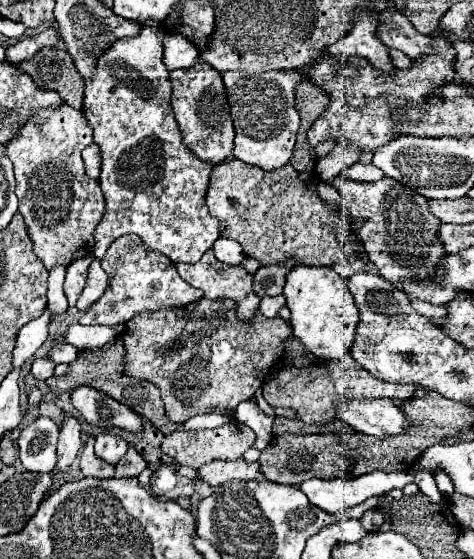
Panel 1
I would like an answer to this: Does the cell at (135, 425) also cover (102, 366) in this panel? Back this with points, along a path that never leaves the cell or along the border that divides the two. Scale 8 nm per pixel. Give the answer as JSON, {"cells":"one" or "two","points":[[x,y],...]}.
{"cells":"two","points":[[71,393],[81,385],[93,386],[97,391],[100,390],[100,392],[108,394],[114,400],[125,404],[144,419]]}

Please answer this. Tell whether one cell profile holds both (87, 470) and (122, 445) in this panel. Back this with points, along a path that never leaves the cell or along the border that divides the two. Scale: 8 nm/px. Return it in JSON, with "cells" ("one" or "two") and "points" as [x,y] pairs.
{"cells":"two","points":[[95,436],[95,453],[97,454],[97,457],[104,459],[106,462],[108,462],[108,464],[115,465]]}

